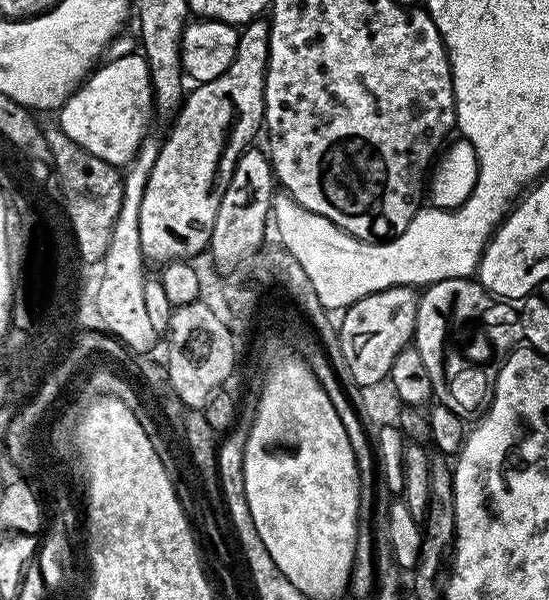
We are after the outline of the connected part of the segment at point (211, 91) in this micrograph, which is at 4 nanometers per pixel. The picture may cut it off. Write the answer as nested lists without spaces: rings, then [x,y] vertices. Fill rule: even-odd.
[[[258,18],[248,22],[242,27],[239,34],[239,46],[237,47],[237,54],[235,61],[219,75],[219,77],[212,79],[211,82],[197,84],[194,91],[191,91],[184,97],[180,108],[176,111],[176,120],[165,140],[159,147],[158,156],[149,174],[148,182],[143,192],[141,200],[141,208],[139,209],[139,230],[138,238],[140,240],[140,250],[144,259],[150,260],[153,258],[159,261],[159,264],[166,264],[172,260],[193,258],[189,256],[197,255],[208,247],[211,230],[214,228],[215,218],[218,216],[219,203],[222,201],[222,196],[226,192],[229,185],[231,174],[234,172],[234,167],[237,165],[238,159],[253,143],[254,136],[262,129],[265,114],[265,70],[267,58],[269,57],[269,24],[266,19]]]

